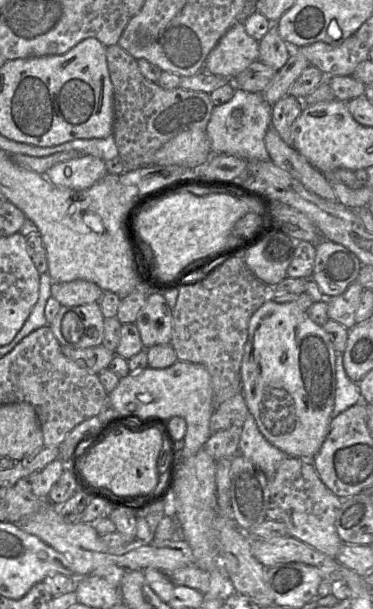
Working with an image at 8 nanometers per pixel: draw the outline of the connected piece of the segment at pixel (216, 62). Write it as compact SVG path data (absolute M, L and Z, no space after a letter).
M241 21L235 22L208 54L202 71L235 78L259 59L259 41L247 34Z

